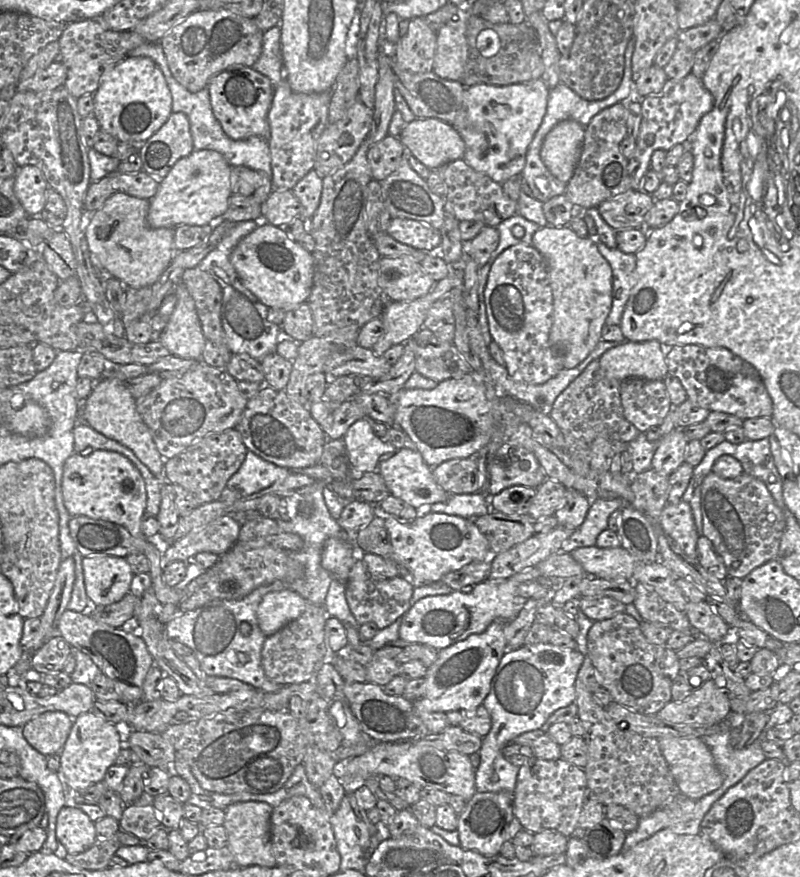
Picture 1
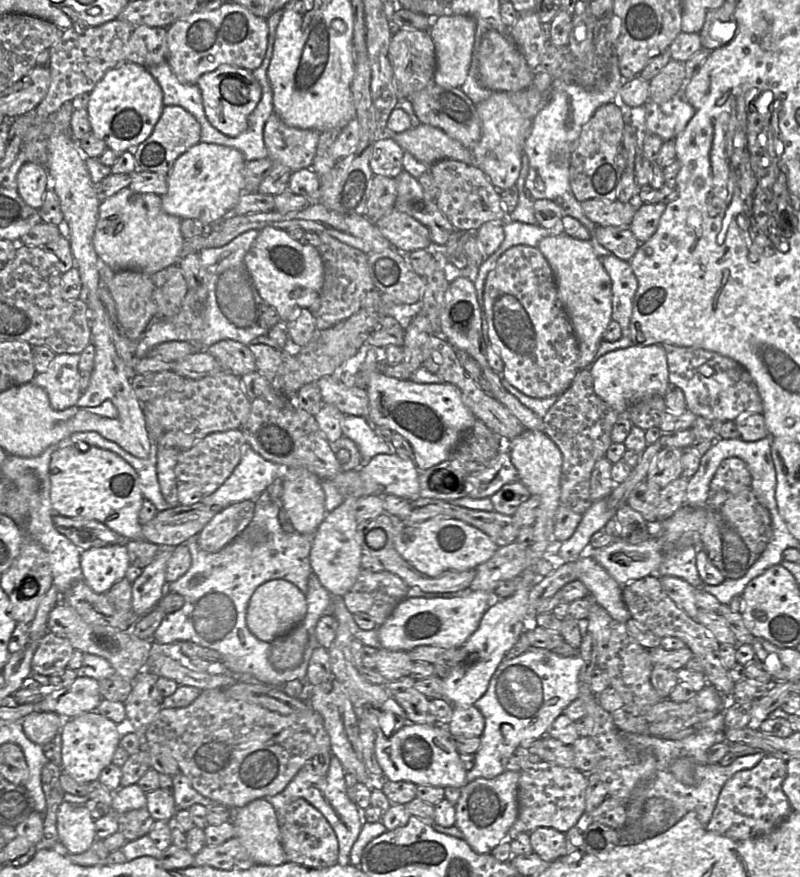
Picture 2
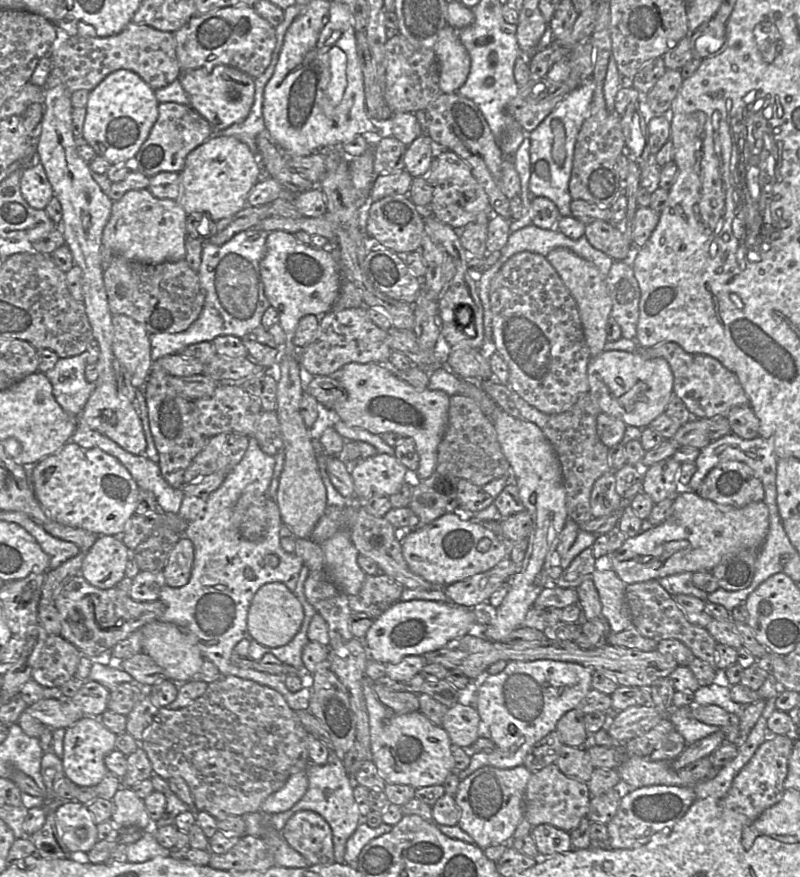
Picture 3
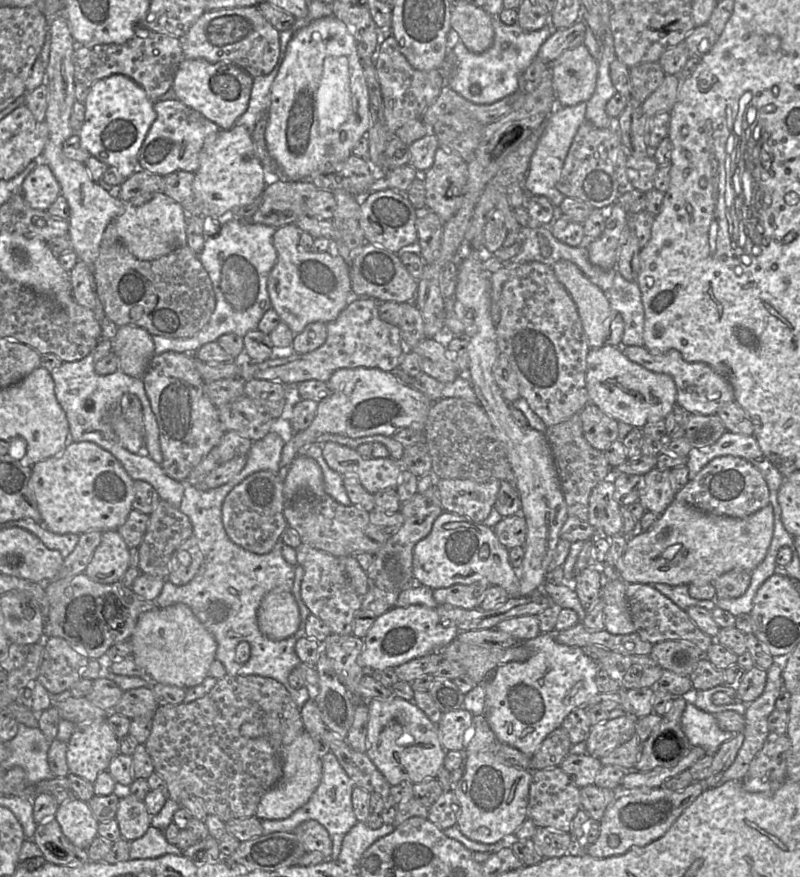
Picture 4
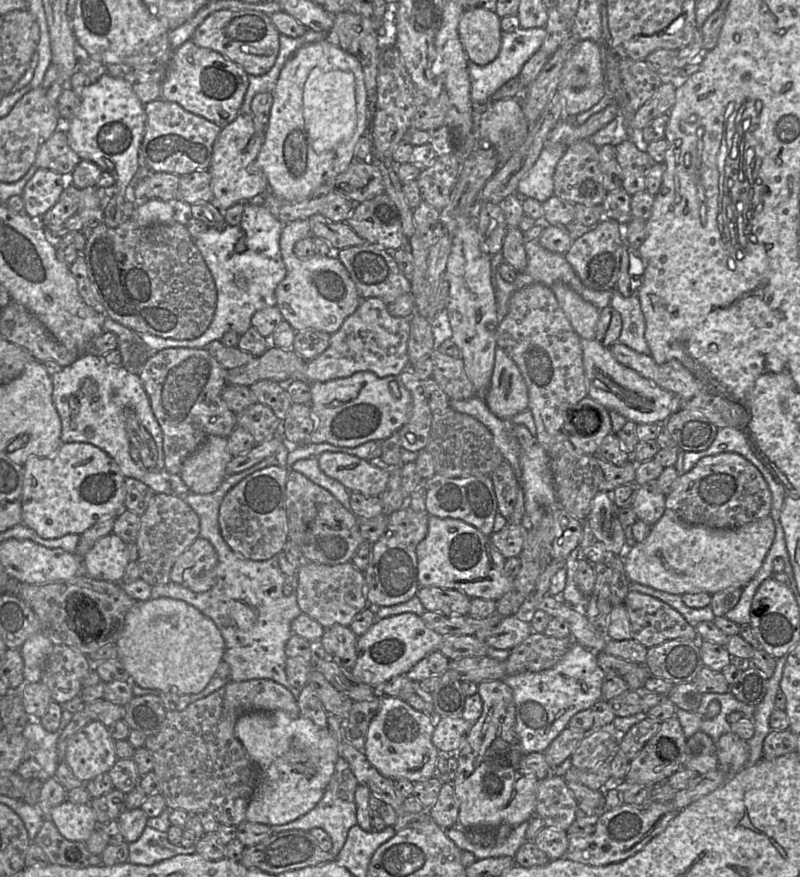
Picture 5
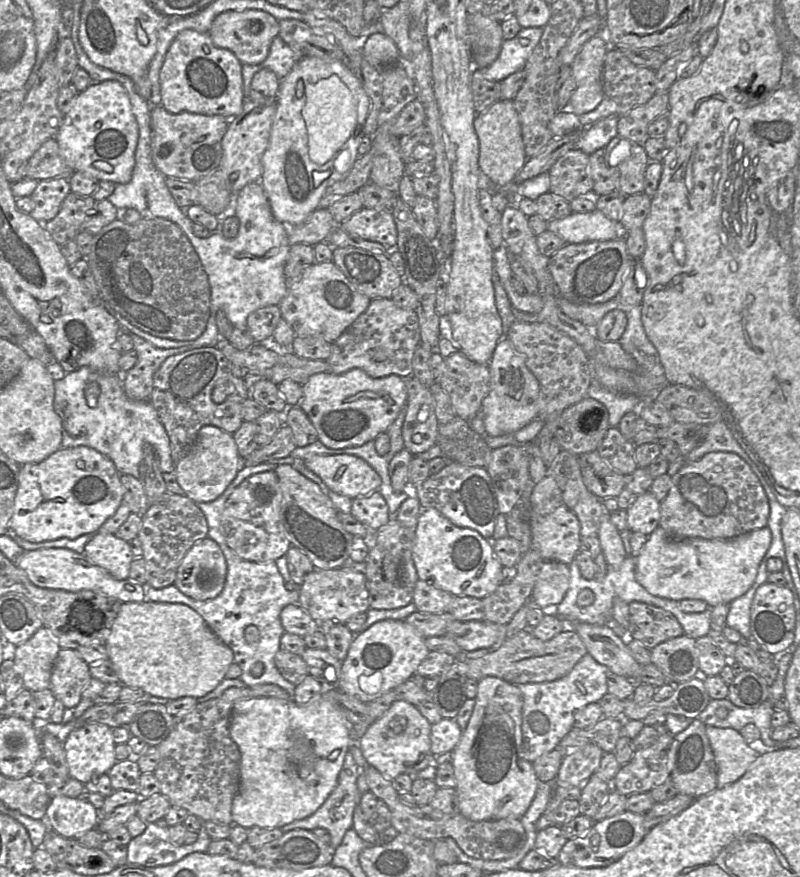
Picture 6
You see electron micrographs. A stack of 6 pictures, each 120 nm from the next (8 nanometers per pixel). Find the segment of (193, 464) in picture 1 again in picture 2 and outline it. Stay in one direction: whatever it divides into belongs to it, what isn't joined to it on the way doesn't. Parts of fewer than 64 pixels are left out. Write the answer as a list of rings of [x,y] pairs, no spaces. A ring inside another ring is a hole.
[[[240,429],[209,434],[197,441],[191,448],[179,453],[175,466],[178,482],[194,482],[203,489],[204,496],[215,492],[232,474],[239,464],[247,446],[246,439]]]

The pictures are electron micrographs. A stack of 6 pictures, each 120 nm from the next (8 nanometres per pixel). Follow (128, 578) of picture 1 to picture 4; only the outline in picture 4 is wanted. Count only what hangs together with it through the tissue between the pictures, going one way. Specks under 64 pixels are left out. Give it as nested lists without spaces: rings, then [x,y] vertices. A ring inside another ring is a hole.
[[[107,530],[84,573],[101,584],[119,582],[129,568],[129,556],[129,547],[118,531]]]

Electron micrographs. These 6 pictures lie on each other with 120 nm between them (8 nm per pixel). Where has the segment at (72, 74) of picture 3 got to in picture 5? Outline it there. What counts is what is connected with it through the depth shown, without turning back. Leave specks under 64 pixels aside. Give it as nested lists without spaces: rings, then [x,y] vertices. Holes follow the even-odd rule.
[[[167,34],[160,35],[144,45],[138,52],[125,58],[120,63],[104,63],[93,59],[87,51],[77,42],[75,55],[78,60],[78,70],[88,76],[91,82],[95,82],[103,75],[115,76],[126,80],[133,91],[145,105],[153,100],[161,98],[161,86],[165,78],[174,49],[171,47]]]

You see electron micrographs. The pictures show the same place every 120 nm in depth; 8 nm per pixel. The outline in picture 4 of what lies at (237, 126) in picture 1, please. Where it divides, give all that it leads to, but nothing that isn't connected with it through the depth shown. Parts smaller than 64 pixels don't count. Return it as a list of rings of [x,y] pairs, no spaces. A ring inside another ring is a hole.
[[[183,59],[175,74],[171,90],[184,105],[215,123],[220,130],[228,130],[247,110],[252,86],[253,78],[234,64]]]

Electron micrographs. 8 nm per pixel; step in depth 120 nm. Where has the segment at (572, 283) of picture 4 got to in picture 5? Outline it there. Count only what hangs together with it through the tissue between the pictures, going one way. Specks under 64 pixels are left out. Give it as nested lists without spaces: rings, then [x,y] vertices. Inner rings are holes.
[[[555,282],[551,289],[576,333],[583,339],[595,339],[600,310],[562,282]]]

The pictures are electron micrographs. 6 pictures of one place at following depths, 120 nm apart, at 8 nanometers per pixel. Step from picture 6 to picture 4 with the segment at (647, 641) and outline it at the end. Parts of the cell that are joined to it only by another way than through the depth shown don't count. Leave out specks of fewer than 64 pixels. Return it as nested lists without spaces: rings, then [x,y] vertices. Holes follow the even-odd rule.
[[[649,583],[627,584],[626,598],[635,630],[643,640],[651,644],[666,640],[689,640],[706,655],[710,645],[713,643],[713,638],[696,626],[687,611],[681,609],[668,597],[651,587]]]

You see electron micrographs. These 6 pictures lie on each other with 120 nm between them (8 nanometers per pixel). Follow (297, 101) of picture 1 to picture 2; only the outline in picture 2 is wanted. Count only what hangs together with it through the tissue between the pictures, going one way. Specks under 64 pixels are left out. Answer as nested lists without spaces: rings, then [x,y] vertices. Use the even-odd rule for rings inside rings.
[[[272,113],[264,127],[264,144],[268,158],[272,162],[270,174],[261,182],[258,193],[278,195],[288,189],[291,175],[300,170],[307,169],[313,163],[320,132],[313,129],[299,129],[286,125],[276,113]]]

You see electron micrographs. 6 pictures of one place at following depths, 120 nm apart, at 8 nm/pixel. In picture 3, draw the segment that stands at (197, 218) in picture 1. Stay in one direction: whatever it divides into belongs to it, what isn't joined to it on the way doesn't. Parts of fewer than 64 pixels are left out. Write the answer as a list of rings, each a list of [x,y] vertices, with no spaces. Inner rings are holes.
[[[211,135],[187,155],[184,168],[179,173],[179,195],[176,201],[187,214],[206,212],[217,222],[241,211],[247,204],[251,189],[262,177],[263,169],[258,156],[254,155],[246,144],[232,136]]]

